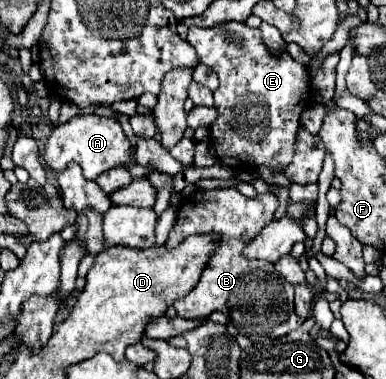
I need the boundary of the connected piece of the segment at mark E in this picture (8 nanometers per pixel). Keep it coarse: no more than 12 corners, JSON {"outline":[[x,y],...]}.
{"outline":[[188,29],[220,77],[210,141],[232,169],[284,171],[306,67],[260,29]]}

